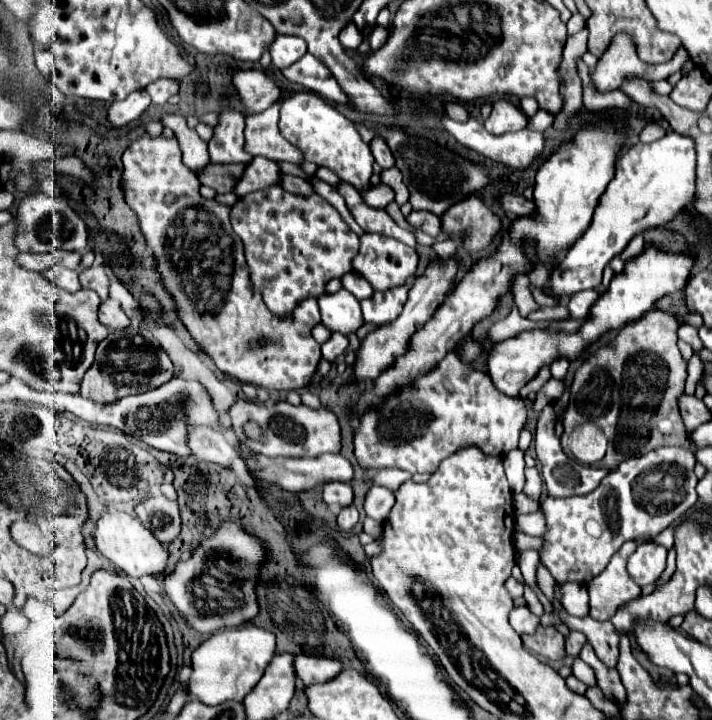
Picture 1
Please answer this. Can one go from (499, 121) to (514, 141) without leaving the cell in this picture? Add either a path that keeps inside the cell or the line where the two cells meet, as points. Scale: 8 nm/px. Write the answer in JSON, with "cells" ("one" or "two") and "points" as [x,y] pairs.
{"cells":"two","points":[[483,120],[484,127],[495,136],[500,136],[509,132],[516,132],[519,130],[526,129]]}

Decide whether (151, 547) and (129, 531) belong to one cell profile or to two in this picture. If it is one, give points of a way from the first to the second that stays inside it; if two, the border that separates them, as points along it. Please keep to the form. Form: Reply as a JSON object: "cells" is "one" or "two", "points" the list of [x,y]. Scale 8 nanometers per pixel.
{"cells":"one","points":[[140,542]]}

